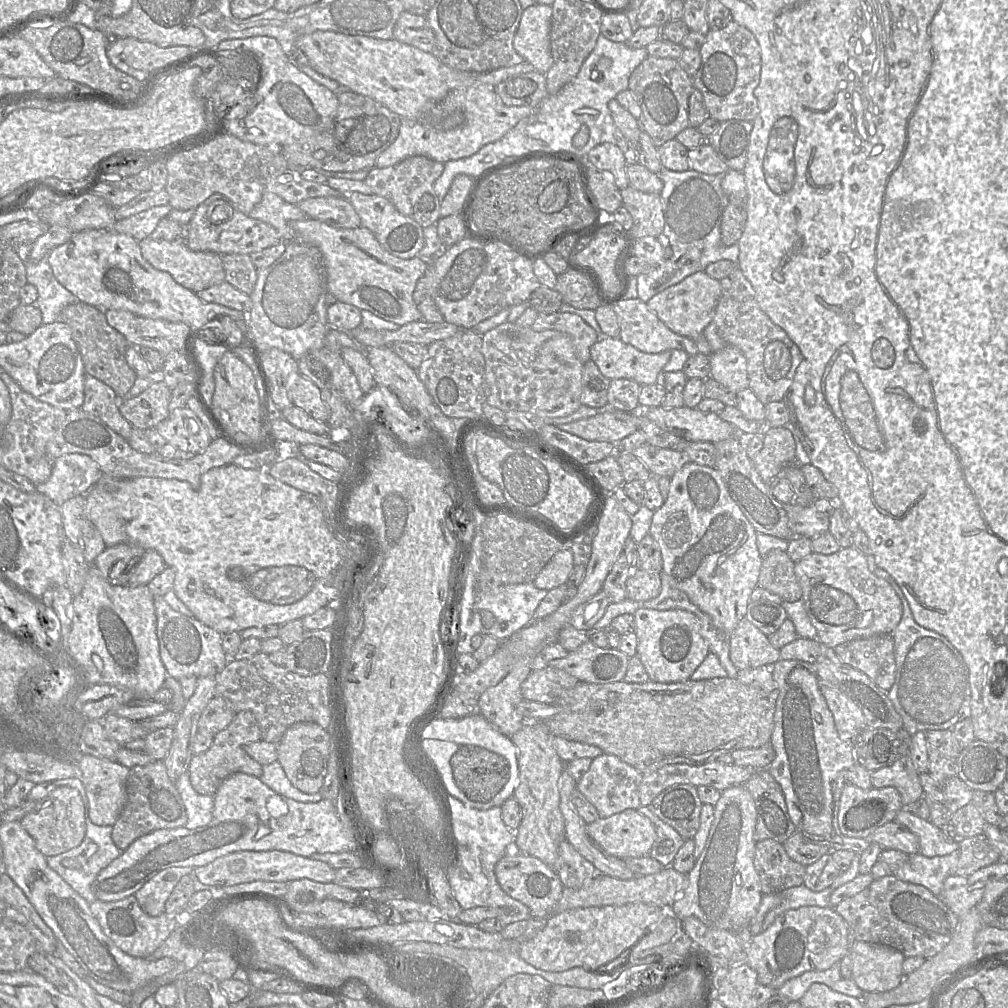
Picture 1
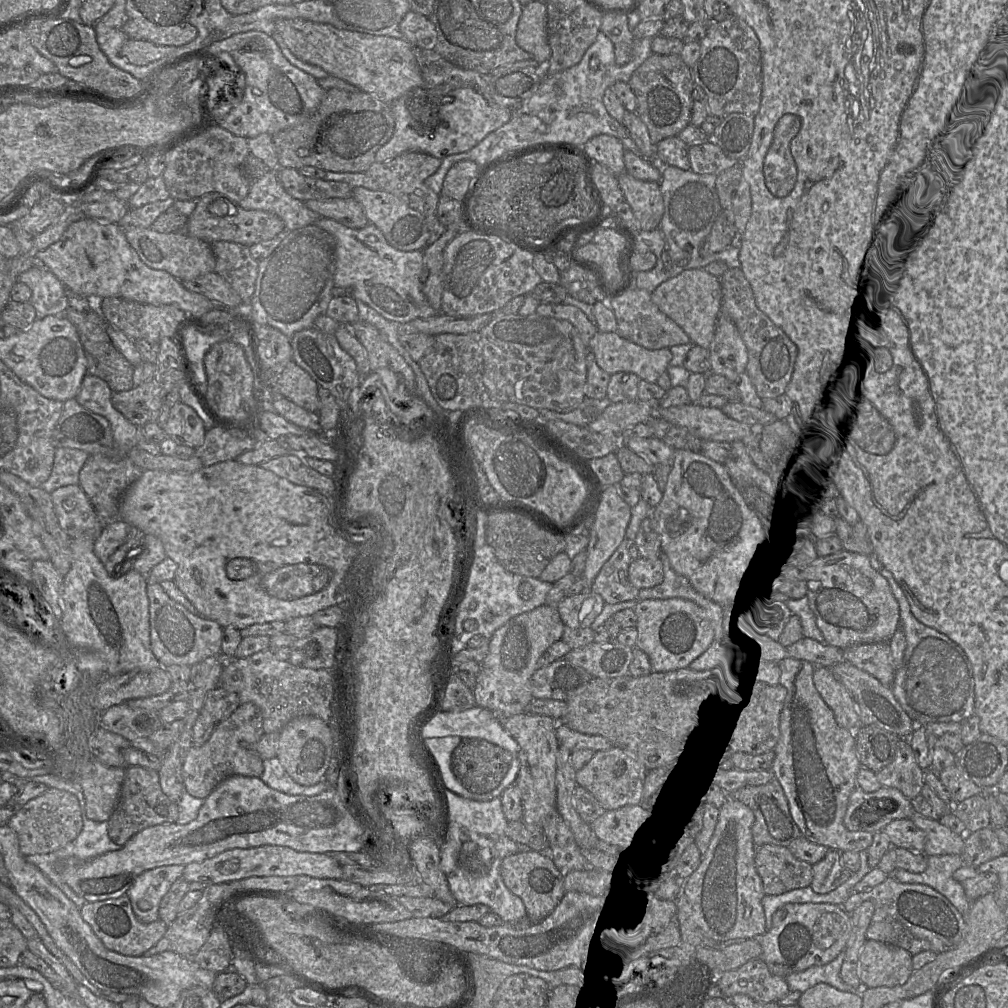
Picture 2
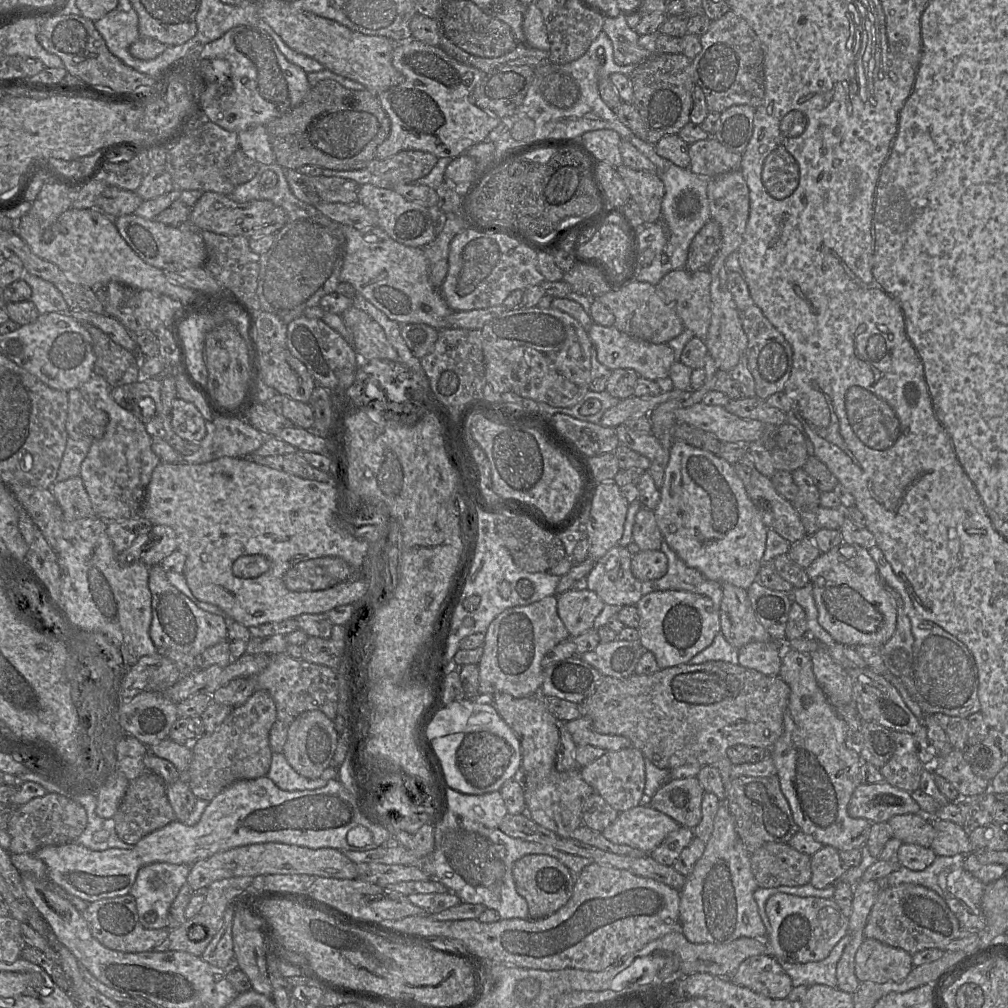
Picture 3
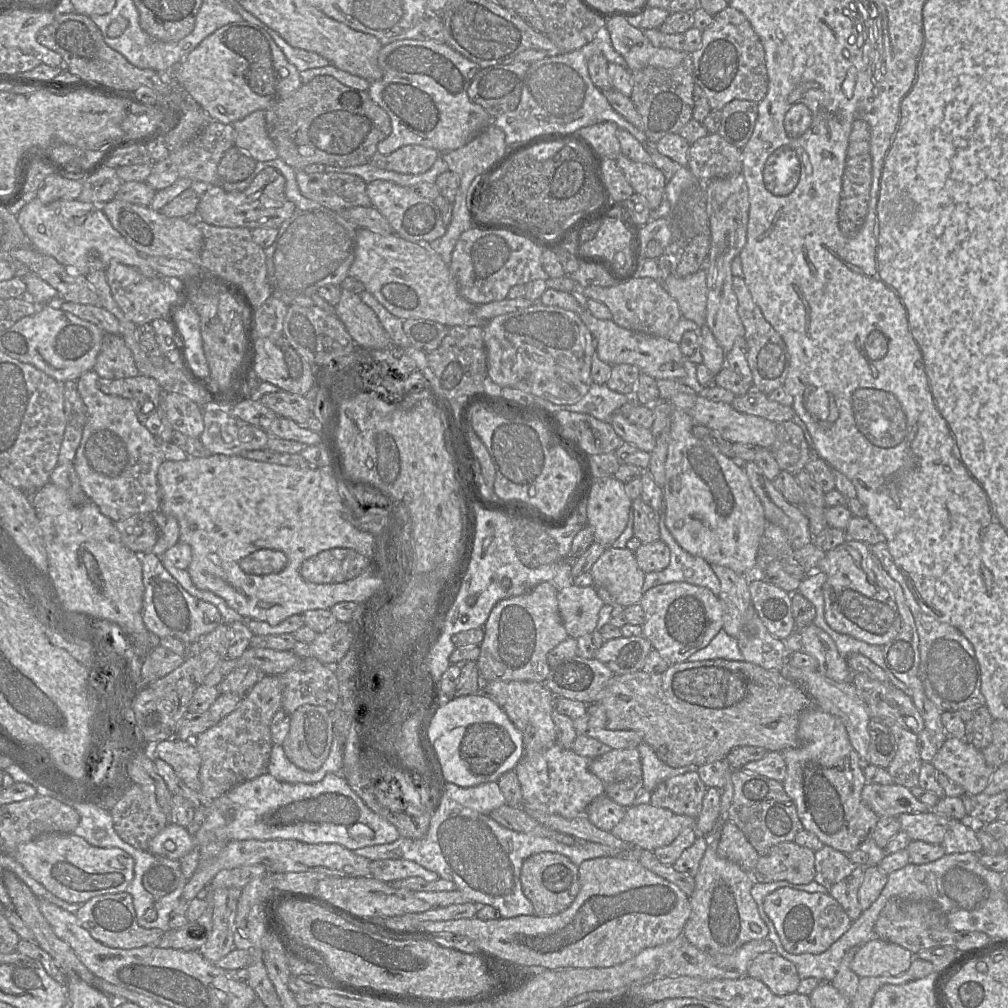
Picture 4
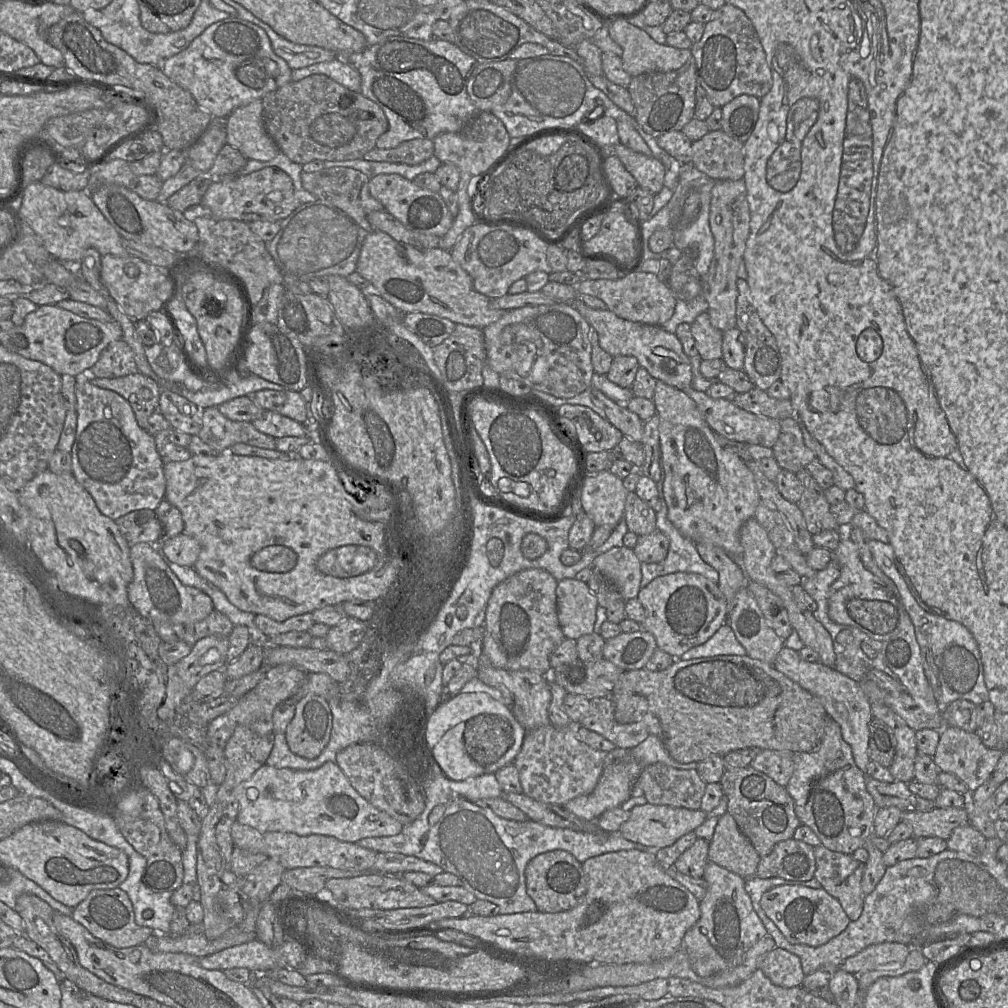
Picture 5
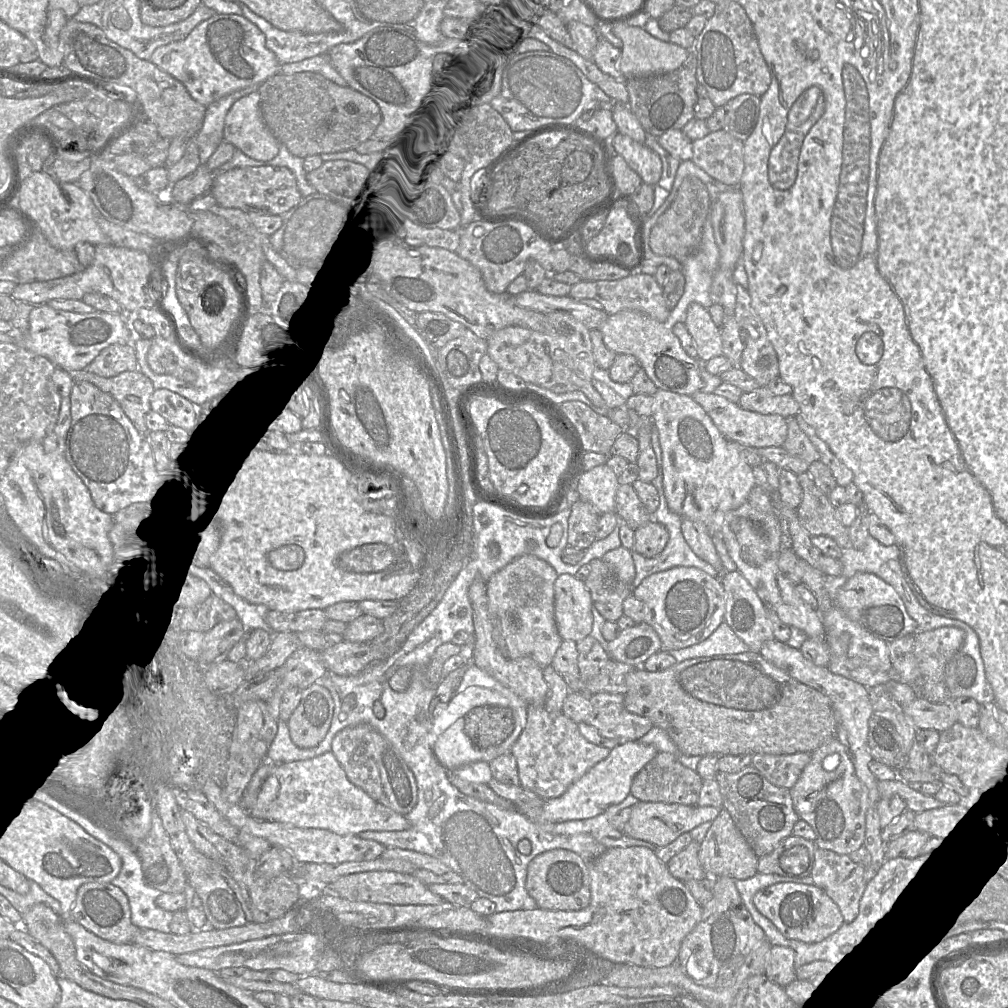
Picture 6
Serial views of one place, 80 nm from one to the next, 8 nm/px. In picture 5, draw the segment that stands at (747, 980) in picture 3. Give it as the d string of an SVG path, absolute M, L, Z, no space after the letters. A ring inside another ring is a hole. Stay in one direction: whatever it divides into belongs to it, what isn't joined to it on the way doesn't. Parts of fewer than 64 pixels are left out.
M779 947L762 956L758 968L773 984L785 988L802 986L805 977L800 958Z

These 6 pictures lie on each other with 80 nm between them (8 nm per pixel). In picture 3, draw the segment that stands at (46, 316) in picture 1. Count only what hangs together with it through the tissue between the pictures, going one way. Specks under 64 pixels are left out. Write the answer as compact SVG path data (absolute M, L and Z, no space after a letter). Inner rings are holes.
M25 269L21 275L21 280L30 286L32 290L30 300L36 306L39 315L60 312L70 316L69 306L52 283L30 274Z

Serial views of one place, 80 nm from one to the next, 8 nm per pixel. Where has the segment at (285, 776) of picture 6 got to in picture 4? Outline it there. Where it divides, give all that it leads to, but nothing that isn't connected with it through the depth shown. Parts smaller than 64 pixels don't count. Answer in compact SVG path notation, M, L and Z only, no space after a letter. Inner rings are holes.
M265 772L252 780L237 784L220 797L209 801L206 805L204 821L194 835L188 831L188 828L169 823L149 841L148 851L154 855L180 860L201 844L248 839L294 839L308 844L336 843L353 851L366 846L390 843L399 837L396 826L371 810L352 790L341 773L328 773L316 783L287 783Z

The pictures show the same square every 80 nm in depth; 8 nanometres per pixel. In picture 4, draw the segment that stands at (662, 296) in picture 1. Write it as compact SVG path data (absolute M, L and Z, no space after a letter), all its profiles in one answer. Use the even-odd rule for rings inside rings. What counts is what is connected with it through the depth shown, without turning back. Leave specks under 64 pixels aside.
M706 270L680 277L672 273L663 282L667 292L678 302L681 314L699 327L706 324L707 278Z

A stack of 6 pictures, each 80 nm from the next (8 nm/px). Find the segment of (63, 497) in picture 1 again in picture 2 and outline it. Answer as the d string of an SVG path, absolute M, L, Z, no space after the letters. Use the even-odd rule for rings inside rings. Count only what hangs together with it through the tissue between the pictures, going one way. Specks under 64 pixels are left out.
M57 448L51 475L40 488L51 494L60 487L79 484L79 473L88 457L83 450Z

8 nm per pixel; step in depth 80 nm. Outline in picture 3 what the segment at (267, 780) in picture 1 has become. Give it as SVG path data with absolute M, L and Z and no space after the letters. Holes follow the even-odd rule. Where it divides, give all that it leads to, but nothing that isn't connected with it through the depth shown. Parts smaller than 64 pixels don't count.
M272 752L271 763L266 774L280 789L285 791L314 790L324 787L331 779L337 778L338 769L329 766L317 779L299 775L287 762L282 752Z

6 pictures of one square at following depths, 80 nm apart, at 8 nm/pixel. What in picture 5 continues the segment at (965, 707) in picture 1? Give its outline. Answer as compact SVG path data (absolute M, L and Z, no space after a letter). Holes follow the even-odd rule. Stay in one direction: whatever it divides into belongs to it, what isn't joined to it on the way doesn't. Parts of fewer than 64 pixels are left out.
M868 540L868 546L879 568L895 583L904 608L914 625L924 673L938 705L944 708L953 701L967 700L978 706L988 701L981 654L971 632L960 622L930 613L918 604L897 568L894 548L890 543Z

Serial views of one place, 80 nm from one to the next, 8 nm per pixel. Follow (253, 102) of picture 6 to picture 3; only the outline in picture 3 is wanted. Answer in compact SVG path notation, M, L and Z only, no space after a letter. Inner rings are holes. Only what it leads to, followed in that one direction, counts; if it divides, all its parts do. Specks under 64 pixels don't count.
M265 125L252 126L238 133L239 148L261 164L276 162Z

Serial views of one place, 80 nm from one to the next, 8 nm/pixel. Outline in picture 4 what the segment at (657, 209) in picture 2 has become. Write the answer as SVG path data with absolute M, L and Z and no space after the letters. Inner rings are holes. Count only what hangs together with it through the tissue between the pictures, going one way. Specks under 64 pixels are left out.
M620 154L616 159L626 180L635 193L642 195L652 211L657 209L664 199L666 179L663 172L654 164L635 162Z

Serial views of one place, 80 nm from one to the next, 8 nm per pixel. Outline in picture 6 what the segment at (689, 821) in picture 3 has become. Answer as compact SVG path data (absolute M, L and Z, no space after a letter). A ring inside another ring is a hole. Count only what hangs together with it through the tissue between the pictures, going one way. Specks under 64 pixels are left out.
M658 752L633 778L630 794L642 802L677 803L698 805L703 779L697 770L684 766L678 755Z

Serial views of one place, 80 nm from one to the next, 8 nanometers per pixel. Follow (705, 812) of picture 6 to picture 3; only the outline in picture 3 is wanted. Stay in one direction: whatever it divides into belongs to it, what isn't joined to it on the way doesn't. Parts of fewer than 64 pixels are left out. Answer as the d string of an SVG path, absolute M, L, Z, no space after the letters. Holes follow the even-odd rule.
M640 804L624 812L620 812L613 823L607 826L601 833L609 841L615 844L627 845L650 854L667 835L680 825L666 814L655 810L648 804Z

